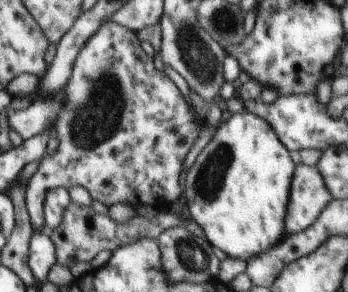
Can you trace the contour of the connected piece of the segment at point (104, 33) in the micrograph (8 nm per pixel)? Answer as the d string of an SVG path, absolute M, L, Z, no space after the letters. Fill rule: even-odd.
M112 20L101 23L101 27L78 53L64 92L64 110L59 112L54 126L58 132L57 151L52 156L43 156L40 167L26 184L26 204L34 231L47 231L43 204L47 192L56 187L69 189L83 186L93 200L99 200L108 207L122 202L134 208L139 204L165 208L180 198L184 189L180 186L182 163L200 136L202 120L184 99L178 86L164 71L156 69L154 59L140 47L137 33ZM78 84L94 84L94 92L90 96L78 96Z

